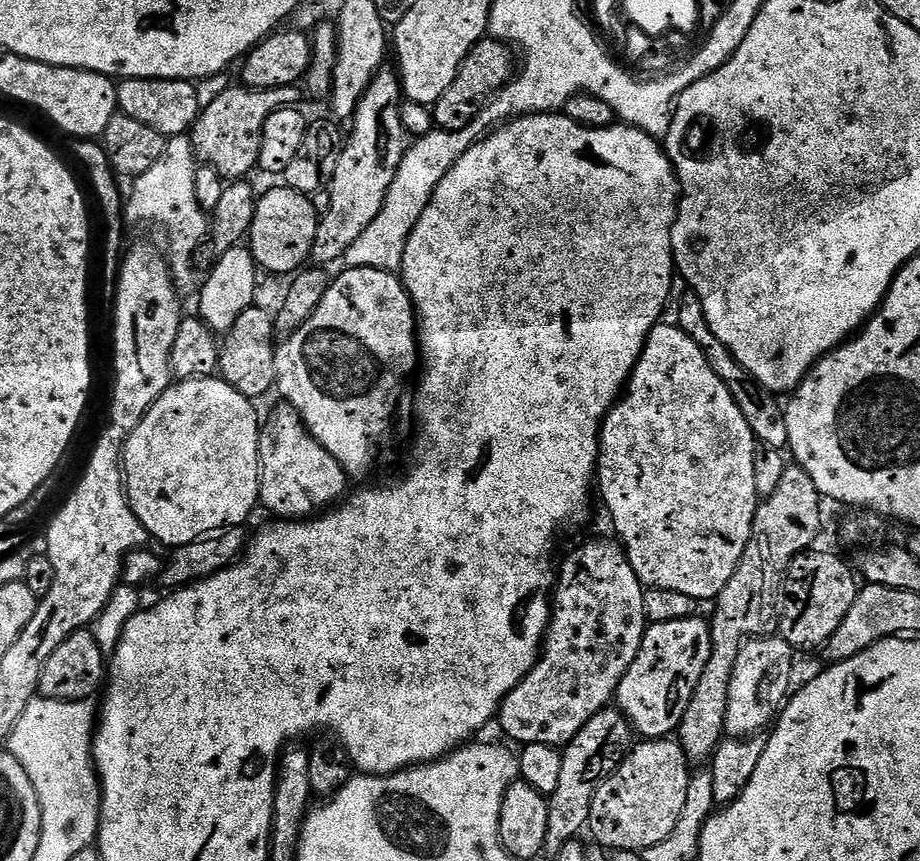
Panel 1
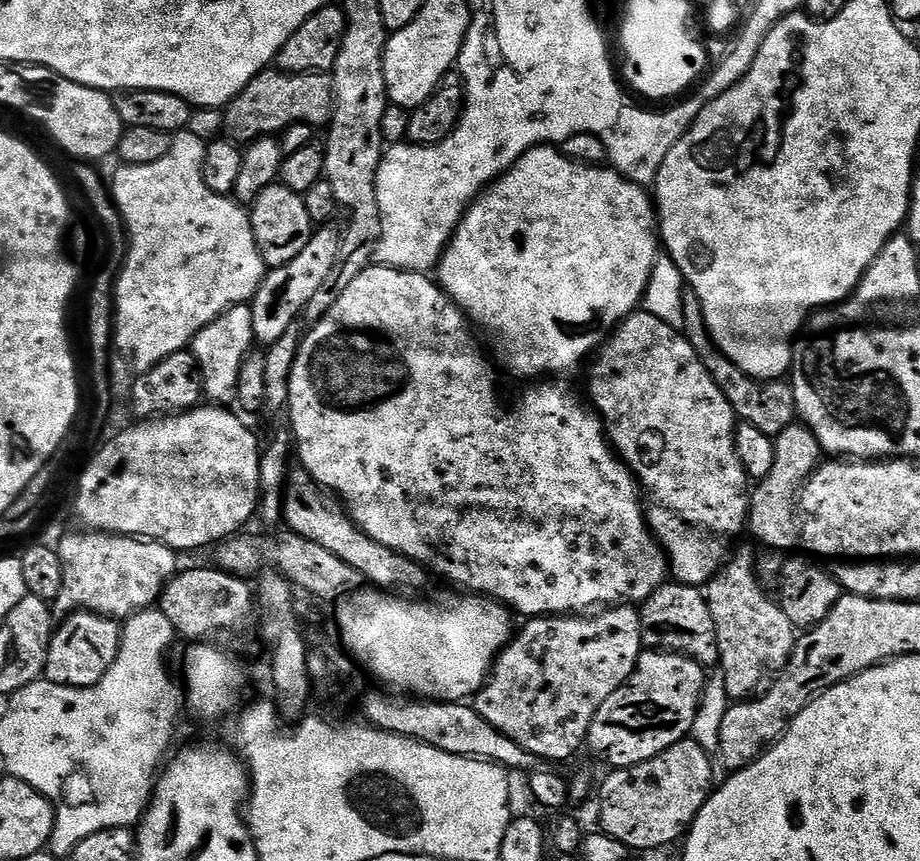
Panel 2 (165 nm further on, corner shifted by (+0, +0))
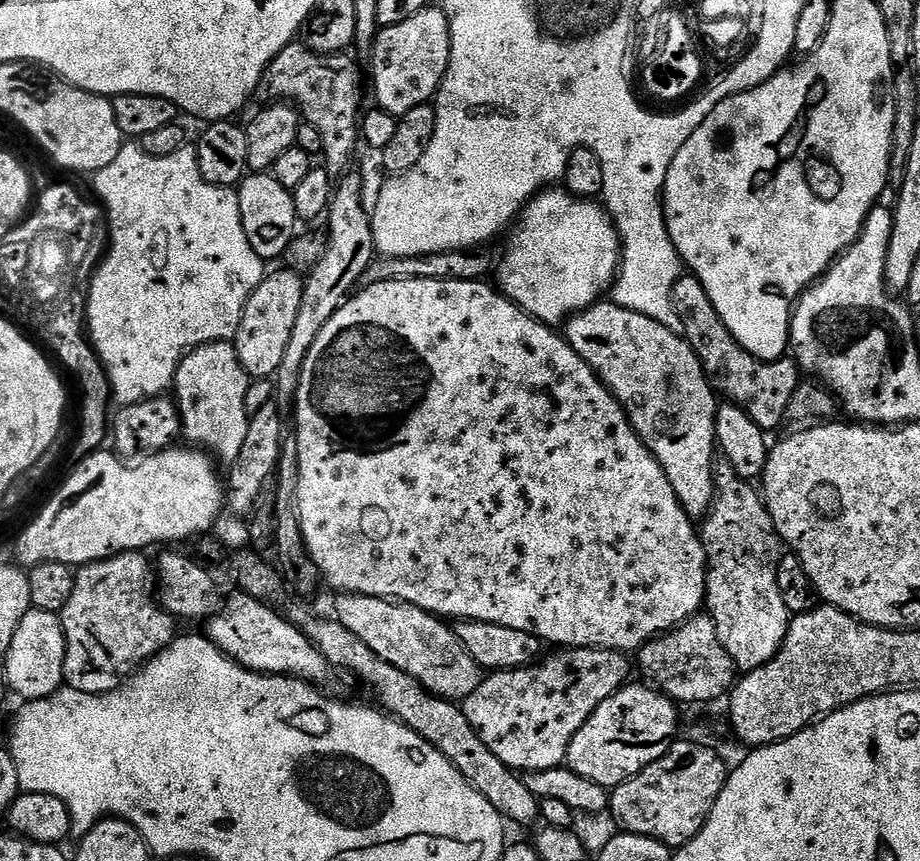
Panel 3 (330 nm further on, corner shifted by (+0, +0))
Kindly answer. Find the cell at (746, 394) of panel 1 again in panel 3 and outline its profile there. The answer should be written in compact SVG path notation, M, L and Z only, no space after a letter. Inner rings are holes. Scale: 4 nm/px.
M682 274L678 282L674 282L672 301L676 307L678 318L682 318L684 339L694 350L694 354L702 362L708 381L713 389L727 403L736 404L765 433L772 434L779 424L785 423L784 415L790 406L790 398L794 398L794 390L802 383L802 369L795 359L759 360L754 354L747 352L739 342L726 330L726 322L718 318L718 310L714 310L714 302L710 302L710 294L706 294L706 286L698 282L691 274Z

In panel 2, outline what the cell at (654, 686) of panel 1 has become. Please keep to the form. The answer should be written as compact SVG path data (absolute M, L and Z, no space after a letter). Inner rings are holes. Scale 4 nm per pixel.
M659 650L641 651L632 677L621 688L614 690L614 694L610 694L606 702L602 702L598 714L594 714L594 722L590 722L588 731L587 747L592 747L606 763L612 764L608 766L613 769L632 768L662 754L662 750L674 746L691 733L705 679L705 669L689 656Z

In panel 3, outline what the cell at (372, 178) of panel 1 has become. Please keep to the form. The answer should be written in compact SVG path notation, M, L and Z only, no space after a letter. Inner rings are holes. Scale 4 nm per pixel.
M269 271L264 281L252 291L244 307L234 343L249 378L266 380L275 377L278 366L282 366L282 354L286 354L294 321L298 319L298 306L302 306L305 282L305 277L299 271L291 271Z

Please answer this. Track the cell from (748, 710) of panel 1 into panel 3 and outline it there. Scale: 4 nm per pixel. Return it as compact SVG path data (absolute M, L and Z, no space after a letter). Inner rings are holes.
M731 467L716 468L716 498L712 501L712 509L708 515L703 517L702 539L708 555L706 612L718 630L718 642L726 646L726 654L730 654L737 673L765 668L780 653L780 647L788 636L790 623L786 602L782 602L782 594L778 594L778 566L782 555L782 541L776 533L776 527L757 485L736 475Z

